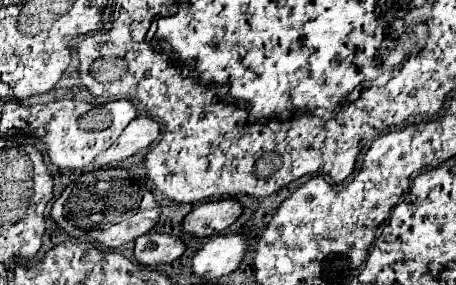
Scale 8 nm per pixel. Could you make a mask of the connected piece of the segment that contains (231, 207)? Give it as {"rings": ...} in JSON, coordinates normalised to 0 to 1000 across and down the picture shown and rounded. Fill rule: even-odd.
{"rings":[[[474,702],[474,709],[452,709],[430,723],[399,779],[399,807],[434,828],[434,835],[456,835],[491,800],[500,800],[522,758],[531,730],[518,702]]]}

